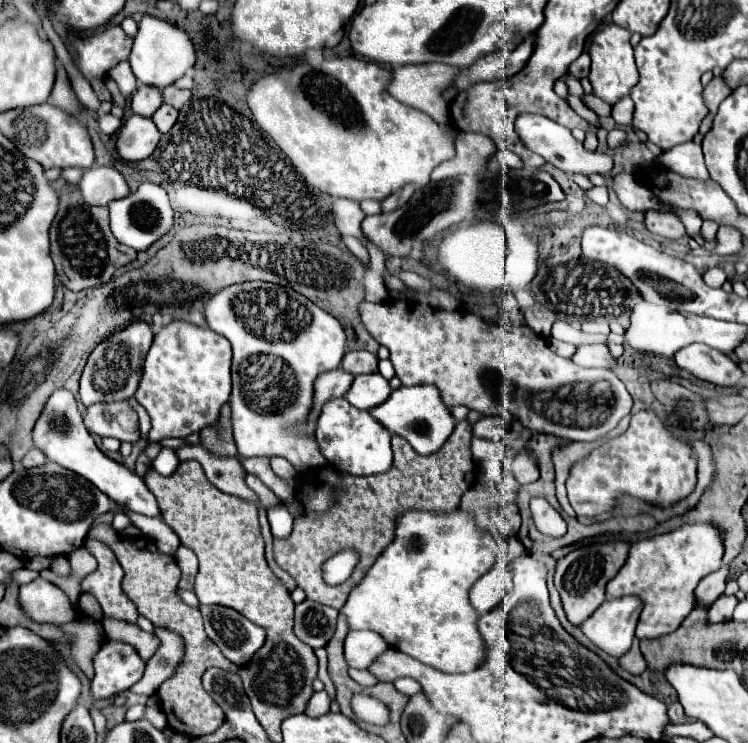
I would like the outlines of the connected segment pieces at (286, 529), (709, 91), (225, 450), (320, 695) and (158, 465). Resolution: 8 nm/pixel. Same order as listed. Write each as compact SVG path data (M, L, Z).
M282 503L268 511L268 521L270 521L270 527L272 527L274 539L288 539L290 537L294 519L290 519L290 515L288 515L286 507L282 507Z
M714 77L714 79L704 87L704 103L706 103L710 115L716 115L718 105L720 105L730 93L732 93L732 91L724 85L722 77Z
M230 403L222 405L218 429L216 427L204 427L200 431L200 445L206 447L216 457L236 457L236 443L232 439L232 411L230 411Z
M318 691L318 693L314 693L314 695L310 697L304 713L306 713L308 717L320 717L320 715L328 713L328 707L330 707L330 699L328 699L326 691Z
M162 449L158 457L152 461L152 469L160 475L172 475L176 467L178 467L178 459L172 449Z

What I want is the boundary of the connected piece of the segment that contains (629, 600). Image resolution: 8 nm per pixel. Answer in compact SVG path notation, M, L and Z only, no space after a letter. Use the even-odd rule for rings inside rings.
M622 597L604 601L582 625L582 633L592 645L610 657L622 657L634 639L634 629L642 601L638 597Z

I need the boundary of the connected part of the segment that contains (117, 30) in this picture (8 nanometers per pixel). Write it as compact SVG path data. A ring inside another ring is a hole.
M110 27L90 37L72 35L72 45L78 51L78 59L74 61L74 65L86 79L106 77L108 69L128 59L132 43L134 39L126 35L122 27Z

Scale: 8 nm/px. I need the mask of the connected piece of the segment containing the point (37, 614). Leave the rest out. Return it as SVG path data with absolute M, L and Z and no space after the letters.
M42 577L22 585L18 601L22 611L36 623L64 625L78 619L78 611L72 607L66 593Z

